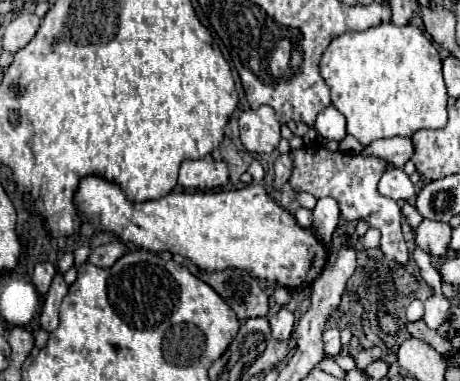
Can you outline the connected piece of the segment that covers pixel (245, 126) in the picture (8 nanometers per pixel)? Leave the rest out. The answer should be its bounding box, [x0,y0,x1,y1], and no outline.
[240,105,280,155]

